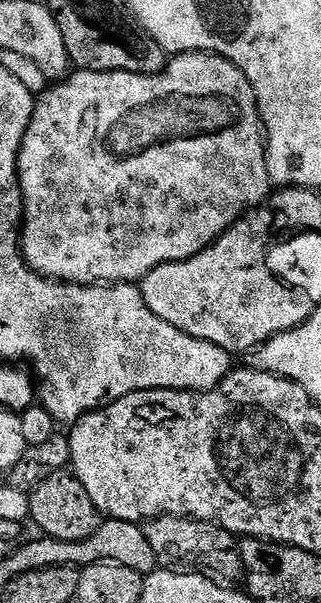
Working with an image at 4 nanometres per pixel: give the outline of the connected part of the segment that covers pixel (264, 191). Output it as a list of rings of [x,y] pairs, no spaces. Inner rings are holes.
[[[177,53],[169,60],[168,66],[164,68],[162,73],[155,73],[154,75],[99,73],[98,71],[90,71],[89,69],[73,72],[71,75],[65,76],[59,83],[53,84],[51,87],[45,89],[43,93],[39,94],[36,110],[34,110],[30,119],[30,127],[22,139],[22,147],[18,155],[18,175],[20,176],[20,186],[22,187],[22,199],[24,200],[24,219],[22,222],[22,248],[24,250],[24,257],[28,260],[30,268],[36,273],[40,273],[44,277],[51,277],[53,281],[66,281],[69,285],[139,283],[143,281],[146,275],[150,275],[150,271],[154,271],[154,267],[165,265],[166,263],[185,261],[202,251],[206,251],[206,247],[213,245],[245,213],[248,213],[251,209],[257,209],[259,205],[264,204],[268,200],[274,186],[270,179],[270,171],[266,167],[267,150],[264,124],[260,121],[258,103],[254,95],[254,87],[250,87],[250,79],[246,79],[246,75],[242,75],[242,71],[238,71],[238,67],[234,67],[234,63],[230,63],[225,57],[219,57],[216,53]]]

